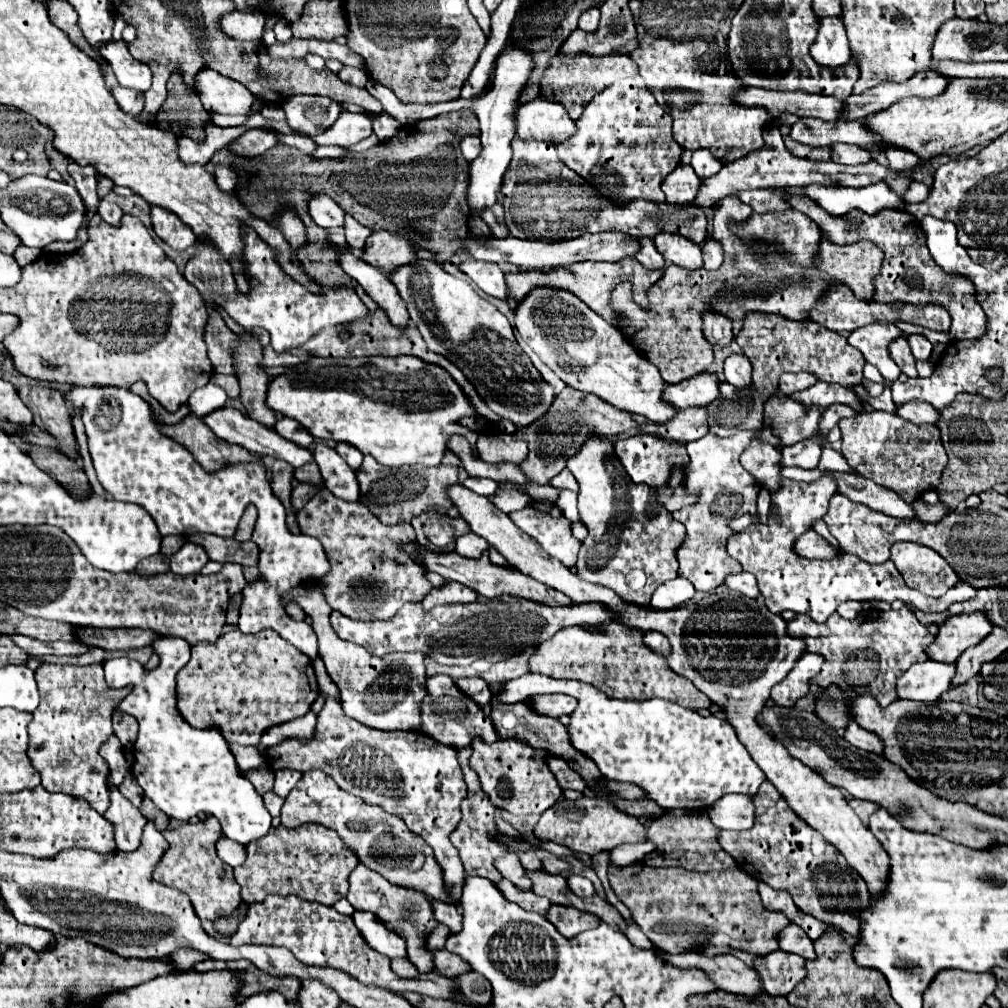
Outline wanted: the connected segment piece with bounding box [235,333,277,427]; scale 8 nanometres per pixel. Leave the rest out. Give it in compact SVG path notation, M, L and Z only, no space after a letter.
M251 333L241 335L241 339L243 343L235 347L235 355L237 355L235 369L237 369L237 379L241 385L241 401L251 419L267 427L273 427L277 423L277 417L265 403L269 377L261 367L261 361L263 361L261 345Z

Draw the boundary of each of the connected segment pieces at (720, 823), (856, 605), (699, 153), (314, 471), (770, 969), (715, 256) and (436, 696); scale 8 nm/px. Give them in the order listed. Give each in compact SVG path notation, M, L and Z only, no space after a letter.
M727 795L707 809L719 829L743 833L755 823L755 803L751 795Z
M848 601L842 603L837 608L837 612L839 613L839 615L848 620L855 619L861 611L862 611L862 604L856 601Z
M695 149L693 157L691 157L691 167L695 169L695 173L701 179L707 179L707 177L719 173L723 163L717 157L713 157L713 153L709 149Z
M315 461L305 464L301 468L295 469L294 477L299 482L311 483L316 486L324 485L323 478Z
M777 949L767 957L757 957L753 969L759 973L769 995L787 995L805 977L805 959Z
M707 237L703 243L703 261L705 261L705 269L719 269L723 263L723 247L719 241Z
M433 675L427 679L427 691L429 699L423 703L423 727L421 733L427 733L429 737L443 741L455 749L467 747L475 737L481 737L483 741L495 741L495 725L491 717L483 711L483 707L475 705L471 697L463 695L461 689L455 687L455 681L449 675Z

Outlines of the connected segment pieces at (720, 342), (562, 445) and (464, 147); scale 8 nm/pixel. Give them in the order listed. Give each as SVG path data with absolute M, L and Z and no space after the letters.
M705 313L703 315L703 331L705 331L705 339L711 341L715 347L725 349L729 347L729 343L733 341L733 325L727 317L715 315L715 313Z
M585 395L585 399L561 399L551 405L551 413L539 417L539 421L533 421L527 427L517 427L513 437L527 441L529 453L519 463L529 483L547 485L557 473L565 469L565 463L569 457L575 455L575 449L587 441L587 433L599 433L599 437L615 437L615 435L633 435L637 431L637 421L631 419L627 411L615 409L613 405L607 405L607 401L599 401L595 395Z
M465 137L465 139L461 139L459 149L461 149L461 153L463 153L463 157L467 161L473 161L479 155L481 145L479 145L479 139L477 137Z

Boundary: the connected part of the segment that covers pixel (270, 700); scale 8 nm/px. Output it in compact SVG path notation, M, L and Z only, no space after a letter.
M238 629L233 633L240 647L235 649L233 643L227 643L227 633L220 636L215 643L201 641L191 649L191 661L177 675L177 707L187 723L193 727L219 725L229 743L241 745L259 745L259 737L265 729L301 717L309 711L311 703L317 699L317 679L313 673L313 687L307 671L311 669L311 659L295 649L289 641L279 637L275 631L259 631L255 634L243 634Z

